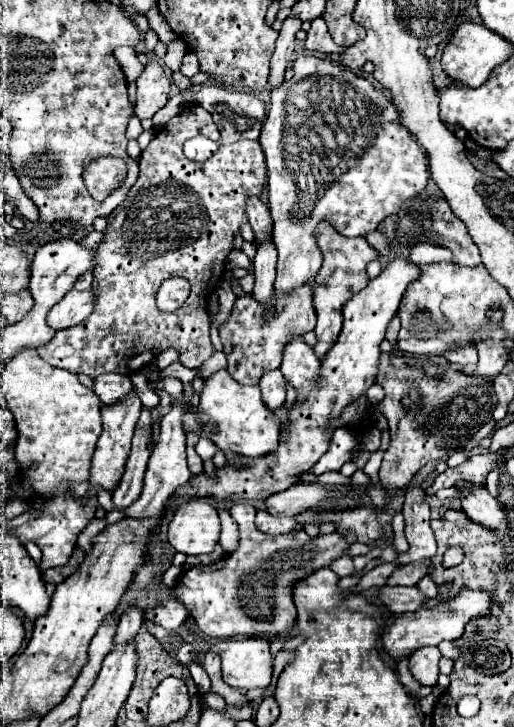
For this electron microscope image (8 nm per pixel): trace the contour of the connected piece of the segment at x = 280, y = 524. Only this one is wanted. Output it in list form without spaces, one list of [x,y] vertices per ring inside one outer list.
[[[258,510],[256,526],[266,534],[286,534],[294,528],[294,518],[274,518],[266,510]]]

